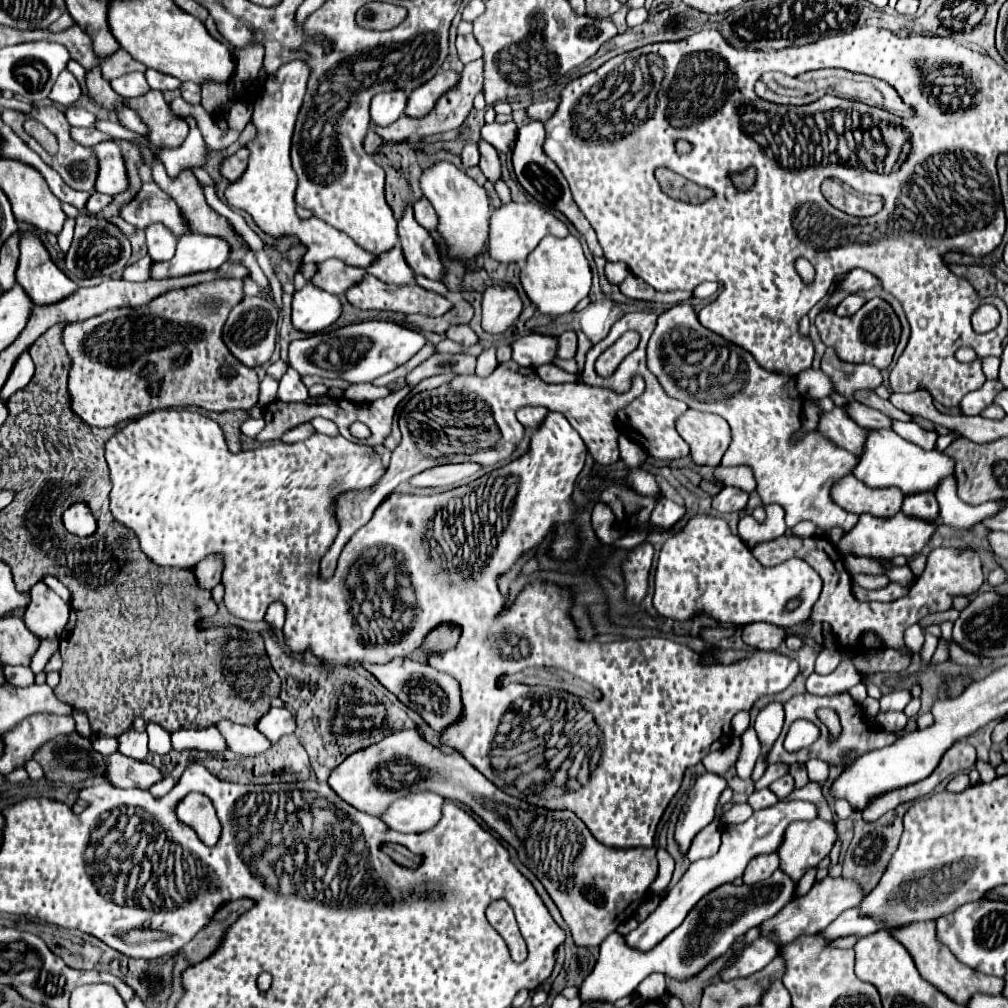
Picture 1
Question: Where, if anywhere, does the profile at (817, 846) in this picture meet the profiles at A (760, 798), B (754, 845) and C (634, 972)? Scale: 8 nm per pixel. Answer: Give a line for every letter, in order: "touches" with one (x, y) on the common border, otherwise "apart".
A: apart
B: touches (787, 829)
C: touches (787, 874)

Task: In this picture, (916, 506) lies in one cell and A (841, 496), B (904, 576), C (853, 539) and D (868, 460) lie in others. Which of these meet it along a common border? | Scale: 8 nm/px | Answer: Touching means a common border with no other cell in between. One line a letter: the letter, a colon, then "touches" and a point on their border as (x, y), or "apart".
A: touches (902, 504)
B: apart
C: touches (918, 518)
D: touches (919, 492)

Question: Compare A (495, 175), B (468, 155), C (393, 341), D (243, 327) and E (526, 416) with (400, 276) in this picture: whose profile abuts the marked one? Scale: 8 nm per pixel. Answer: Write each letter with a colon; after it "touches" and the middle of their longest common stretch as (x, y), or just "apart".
A: apart
B: apart
C: apart
D: apart
E: apart

